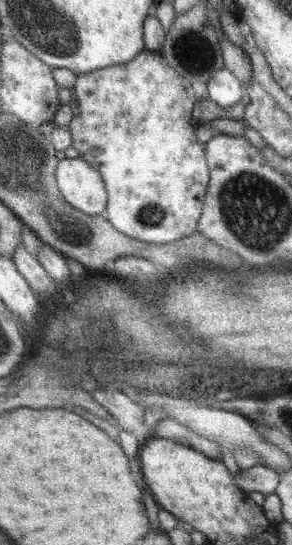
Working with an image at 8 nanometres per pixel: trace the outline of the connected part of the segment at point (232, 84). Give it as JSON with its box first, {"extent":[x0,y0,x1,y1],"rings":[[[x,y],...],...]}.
{"extent":[206,66,243,107],"rings":[[[225,66],[217,68],[214,74],[207,78],[206,89],[208,99],[220,107],[239,103],[243,92],[242,82]]]}

